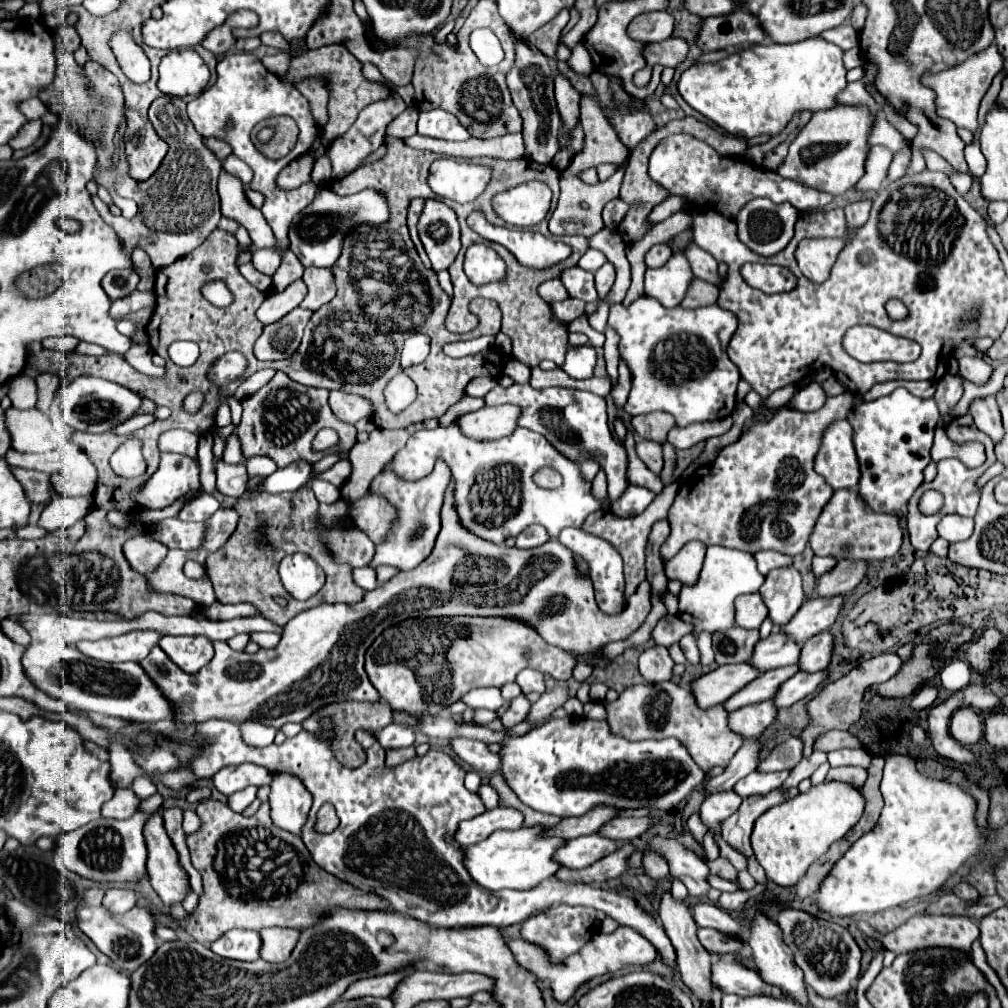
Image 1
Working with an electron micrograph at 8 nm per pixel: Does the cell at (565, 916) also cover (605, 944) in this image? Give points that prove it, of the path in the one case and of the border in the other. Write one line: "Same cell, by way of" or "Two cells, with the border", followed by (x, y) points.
Two cells, with the border (563, 963), (574, 953), (579, 953), (583, 950), (584, 945), (587, 945), (588, 941), (592, 940), (595, 932), (599, 931)

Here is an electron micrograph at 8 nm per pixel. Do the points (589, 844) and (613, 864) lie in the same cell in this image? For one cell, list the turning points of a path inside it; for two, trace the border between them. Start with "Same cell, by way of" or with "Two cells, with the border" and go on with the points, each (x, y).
Two cells, with the border (561, 867), (570, 869), (589, 867), (596, 863), (596, 861), (600, 861), (601, 858), (615, 853), (621, 847), (621, 842)

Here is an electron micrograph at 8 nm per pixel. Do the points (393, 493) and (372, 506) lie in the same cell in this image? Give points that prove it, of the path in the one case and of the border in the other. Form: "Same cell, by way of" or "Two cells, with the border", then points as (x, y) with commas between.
Two cells, with the border (369, 492), (383, 497), (395, 508), (395, 519), (390, 530), (385, 534), (383, 542), (375, 544)

